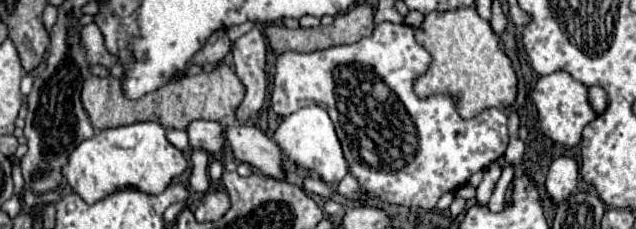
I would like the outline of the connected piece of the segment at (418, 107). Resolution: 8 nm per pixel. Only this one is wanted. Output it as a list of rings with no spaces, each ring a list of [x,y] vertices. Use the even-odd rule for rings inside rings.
[[[382,22],[382,24],[376,24],[372,36],[366,36],[362,38],[360,42],[356,44],[348,44],[348,46],[332,46],[332,48],[326,48],[326,50],[316,50],[316,52],[310,52],[310,54],[300,54],[300,52],[282,52],[276,56],[276,74],[274,74],[274,92],[272,92],[272,110],[278,114],[278,116],[290,116],[292,112],[304,108],[304,106],[312,106],[312,104],[318,104],[318,106],[324,106],[326,112],[330,114],[334,126],[336,126],[336,134],[338,134],[338,140],[344,148],[344,156],[352,168],[352,176],[356,176],[356,180],[370,192],[374,192],[382,202],[388,202],[388,204],[398,204],[398,206],[406,206],[406,208],[424,208],[424,210],[434,210],[436,202],[440,200],[442,194],[446,192],[456,192],[460,186],[464,186],[470,176],[478,170],[484,170],[488,168],[490,162],[498,160],[500,156],[504,156],[504,150],[508,146],[508,118],[502,110],[498,108],[488,108],[484,110],[480,116],[472,118],[472,120],[464,120],[458,110],[456,110],[456,100],[452,96],[446,96],[446,94],[434,94],[434,96],[428,96],[428,98],[418,98],[414,94],[414,82],[430,68],[430,62],[432,62],[432,56],[414,40],[414,28],[412,26],[406,26],[406,24],[390,24],[390,22]]]

